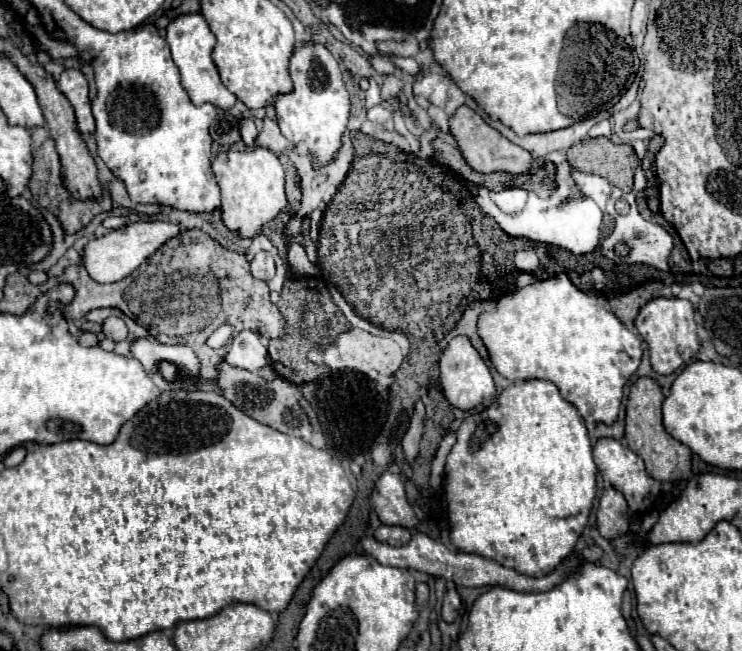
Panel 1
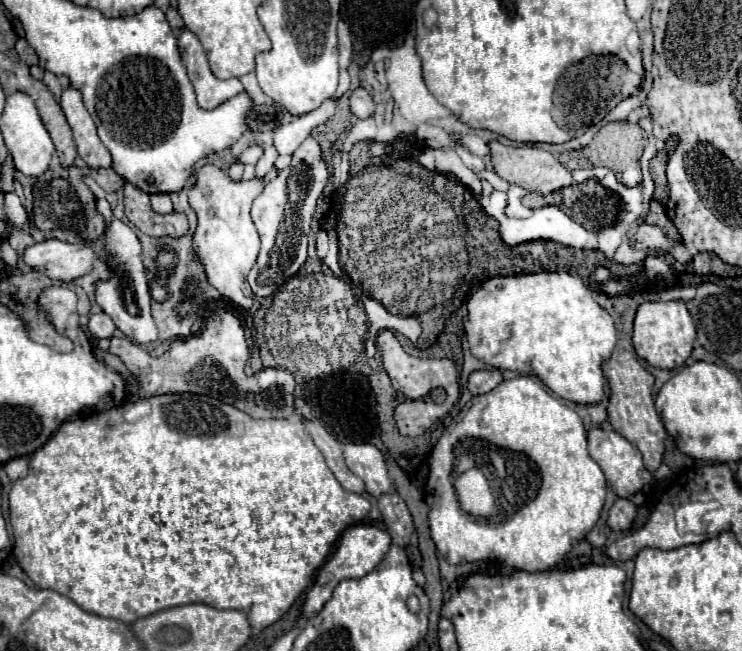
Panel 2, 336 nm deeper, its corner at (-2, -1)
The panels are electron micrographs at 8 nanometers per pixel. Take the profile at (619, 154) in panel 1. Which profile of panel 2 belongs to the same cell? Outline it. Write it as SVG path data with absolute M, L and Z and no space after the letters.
M614 121L604 125L596 137L592 139L590 145L586 145L584 149L578 151L566 151L560 153L558 159L562 165L568 165L568 169L584 169L584 167L608 167L612 169L616 175L622 177L622 173L630 171L630 169L638 169L640 167L640 155L646 147L648 135L646 131L638 125L638 123L628 123L628 121Z

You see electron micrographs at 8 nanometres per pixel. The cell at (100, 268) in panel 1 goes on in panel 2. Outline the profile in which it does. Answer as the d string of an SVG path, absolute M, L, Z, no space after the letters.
M48 239L34 243L24 249L24 263L38 273L58 279L74 281L92 269L96 253L86 243L64 243L58 239Z

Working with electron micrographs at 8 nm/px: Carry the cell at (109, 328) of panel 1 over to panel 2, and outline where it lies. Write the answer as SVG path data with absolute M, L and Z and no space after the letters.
M96 313L96 315L90 315L90 323L88 323L88 331L96 337L96 339L102 339L102 337L112 337L116 325L114 321L106 315L106 313Z

